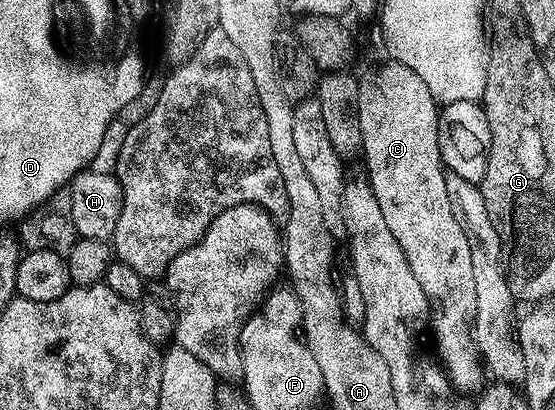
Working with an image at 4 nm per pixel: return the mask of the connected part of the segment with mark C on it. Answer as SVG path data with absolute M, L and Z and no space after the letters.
M395 61L387 62L359 76L358 125L362 129L362 160L368 166L366 178L378 201L378 209L382 209L382 218L386 220L390 233L394 233L394 241L402 245L406 261L414 277L418 277L422 293L428 298L432 335L436 338L436 351L441 359L439 362L449 384L457 392L476 393L486 383L486 368L472 340L472 322L478 309L478 300L470 262L470 244L462 234L458 221L454 221L454 211L450 209L450 199L446 197L446 173L440 162L438 145L440 107L430 89L426 89L426 81L422 81L414 69L406 69L406 65Z

